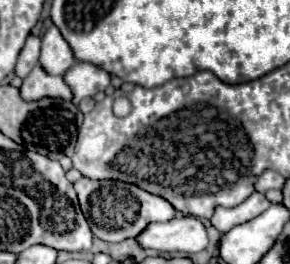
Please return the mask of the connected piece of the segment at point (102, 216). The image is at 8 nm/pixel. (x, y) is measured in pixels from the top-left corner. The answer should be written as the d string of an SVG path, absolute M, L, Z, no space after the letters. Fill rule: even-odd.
M80 177L74 183L82 213L86 215L92 233L102 241L124 241L136 237L152 221L170 221L176 215L176 209L162 197L152 195L136 185L122 181L92 181Z

